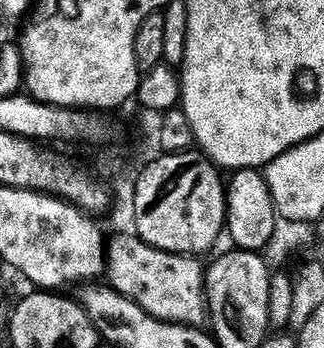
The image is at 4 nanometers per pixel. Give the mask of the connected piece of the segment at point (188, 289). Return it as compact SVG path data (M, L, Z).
M121 234L114 242L112 239L108 243L108 285L159 322L186 328L204 327L207 322L206 267L200 266L196 257L148 246L140 238L129 234Z

